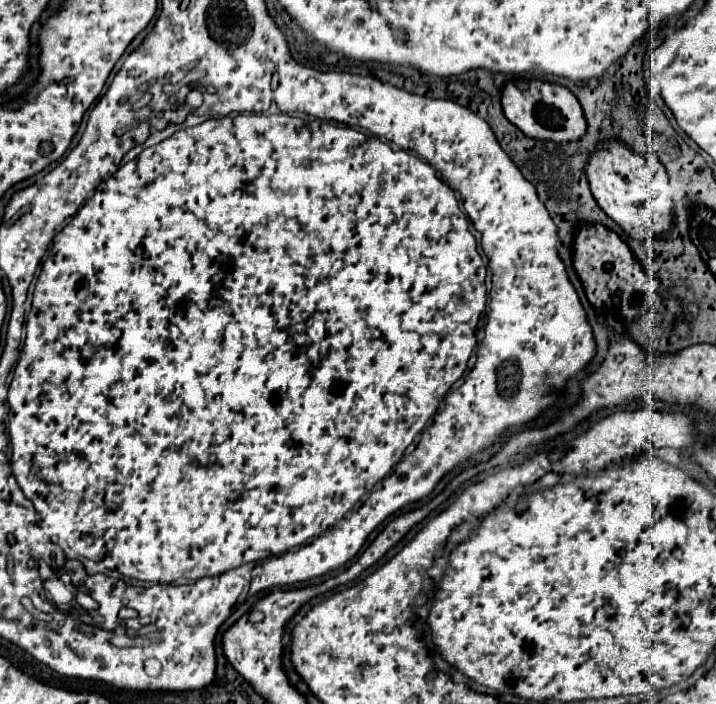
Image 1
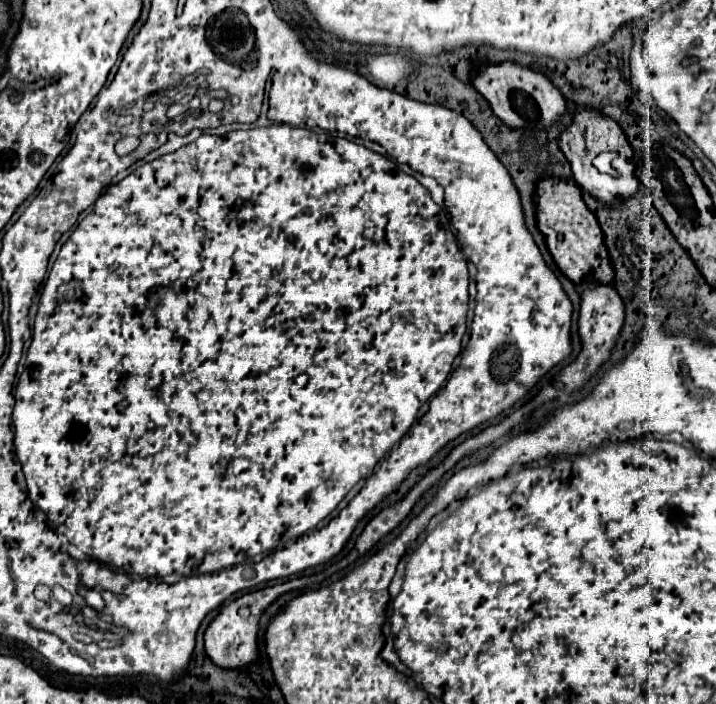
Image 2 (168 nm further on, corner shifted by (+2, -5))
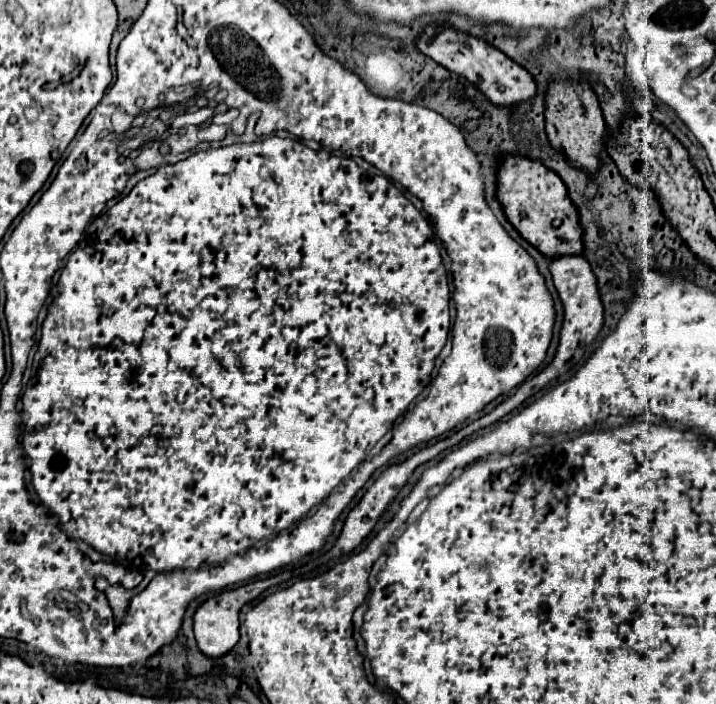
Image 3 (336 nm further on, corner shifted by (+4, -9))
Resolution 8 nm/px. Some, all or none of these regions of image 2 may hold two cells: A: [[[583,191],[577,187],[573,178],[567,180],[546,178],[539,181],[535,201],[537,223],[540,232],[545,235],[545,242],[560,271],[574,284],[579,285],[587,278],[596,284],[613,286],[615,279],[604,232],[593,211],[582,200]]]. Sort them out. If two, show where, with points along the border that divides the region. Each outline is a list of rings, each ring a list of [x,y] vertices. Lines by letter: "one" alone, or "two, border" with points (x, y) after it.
A: one

